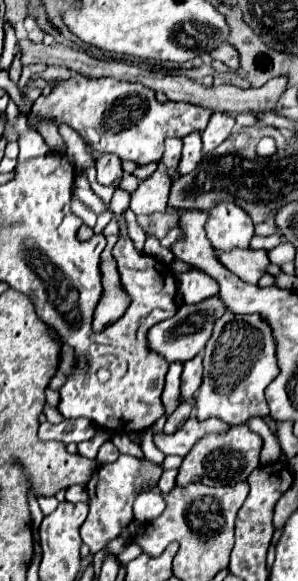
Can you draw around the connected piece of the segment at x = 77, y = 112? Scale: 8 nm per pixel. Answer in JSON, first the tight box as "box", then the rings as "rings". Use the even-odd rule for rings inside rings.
{"box":[29,74,213,164],"rings":[[[73,74],[65,84],[55,86],[49,96],[39,96],[33,102],[29,116],[31,126],[39,116],[49,116],[57,124],[67,122],[81,138],[91,144],[97,152],[117,154],[121,160],[133,160],[137,164],[159,162],[163,154],[163,140],[167,136],[183,138],[193,130],[203,130],[211,118],[213,110],[189,104],[189,102],[167,102],[161,104],[155,98],[155,92],[137,82],[119,82],[113,78],[87,78]]]}

